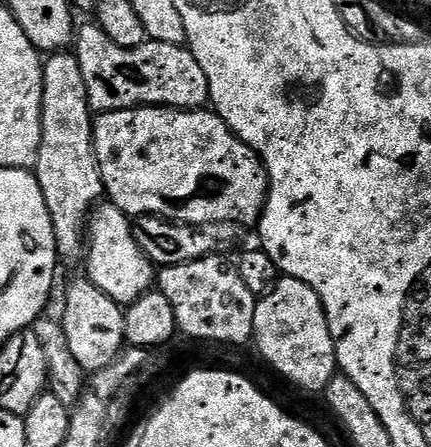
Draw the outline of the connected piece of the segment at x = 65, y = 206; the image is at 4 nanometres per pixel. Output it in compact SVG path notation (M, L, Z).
M56 51L49 57L52 58L43 62L42 139L34 172L50 211L57 258L61 262L76 261L85 256L86 230L98 202L105 196L104 180L92 142L94 110L88 103L82 67L72 51Z

